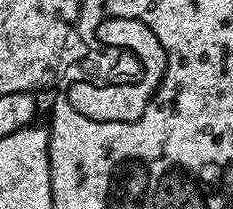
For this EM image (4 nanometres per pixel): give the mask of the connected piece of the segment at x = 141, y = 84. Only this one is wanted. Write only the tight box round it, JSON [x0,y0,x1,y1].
[64,18,164,118]

